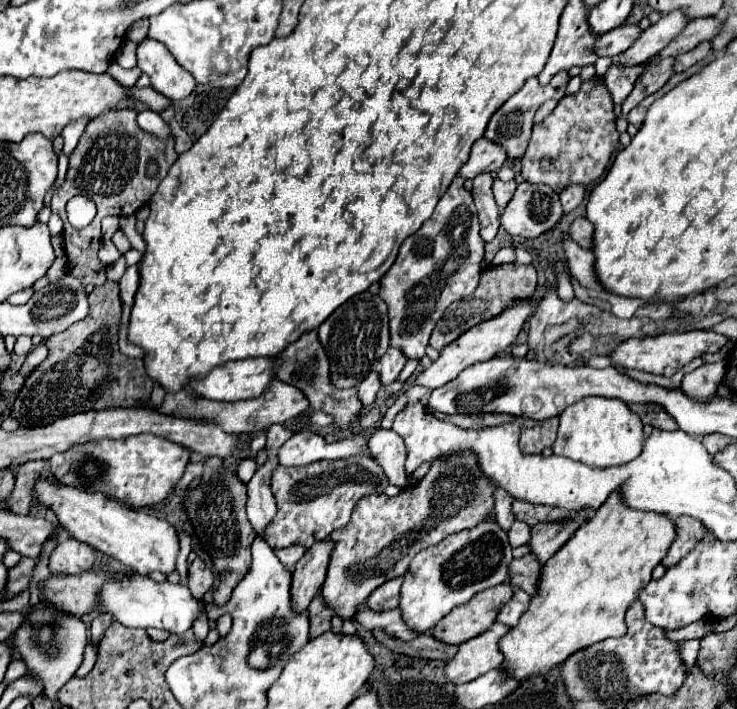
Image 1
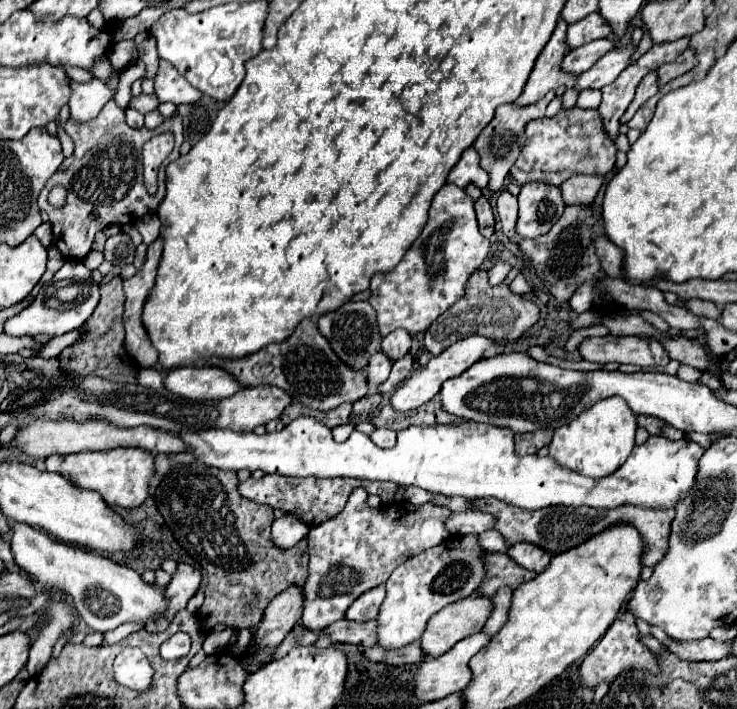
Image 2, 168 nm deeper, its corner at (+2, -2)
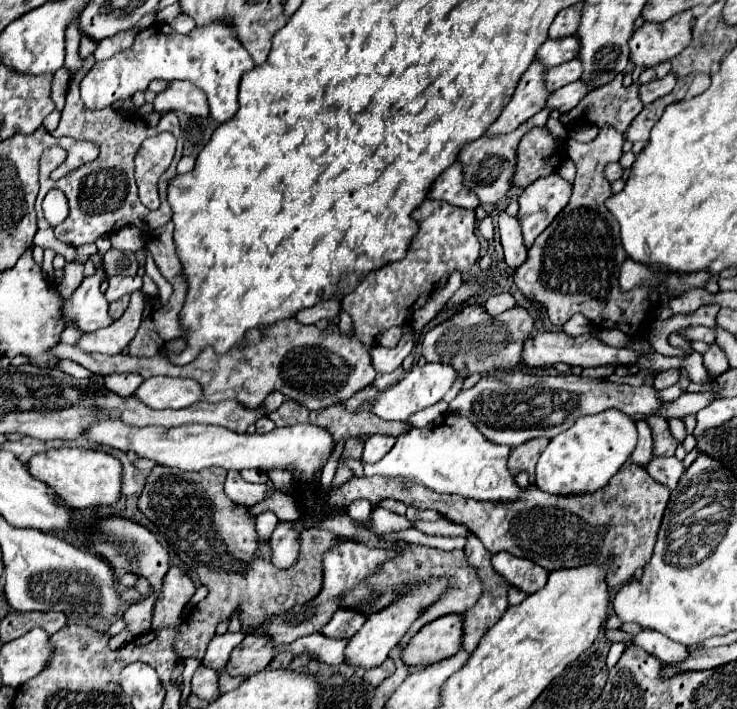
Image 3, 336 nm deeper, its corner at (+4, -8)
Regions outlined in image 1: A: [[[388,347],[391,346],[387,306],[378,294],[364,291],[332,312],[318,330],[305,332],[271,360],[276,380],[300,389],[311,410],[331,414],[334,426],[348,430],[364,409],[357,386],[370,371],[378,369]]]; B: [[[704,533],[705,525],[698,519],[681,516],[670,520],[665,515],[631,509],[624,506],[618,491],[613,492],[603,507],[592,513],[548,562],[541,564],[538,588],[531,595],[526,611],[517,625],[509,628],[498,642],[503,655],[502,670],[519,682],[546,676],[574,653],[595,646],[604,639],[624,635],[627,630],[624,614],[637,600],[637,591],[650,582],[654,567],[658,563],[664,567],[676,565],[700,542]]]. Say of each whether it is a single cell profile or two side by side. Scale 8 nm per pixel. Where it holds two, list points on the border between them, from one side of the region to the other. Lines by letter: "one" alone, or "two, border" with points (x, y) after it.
A: two, border (317, 330), (318, 340), (328, 357), (331, 381), (338, 387), (356, 387)
B: two, border (673, 520), (674, 537), (661, 562)

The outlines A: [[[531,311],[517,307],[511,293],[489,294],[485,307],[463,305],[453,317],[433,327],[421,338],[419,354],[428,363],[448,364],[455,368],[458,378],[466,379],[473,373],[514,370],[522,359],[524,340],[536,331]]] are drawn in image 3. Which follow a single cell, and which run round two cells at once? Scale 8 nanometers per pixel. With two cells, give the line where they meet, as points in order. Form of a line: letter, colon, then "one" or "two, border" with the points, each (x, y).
A: two, border (515, 306), (494, 315), (490, 314), (484, 307)

